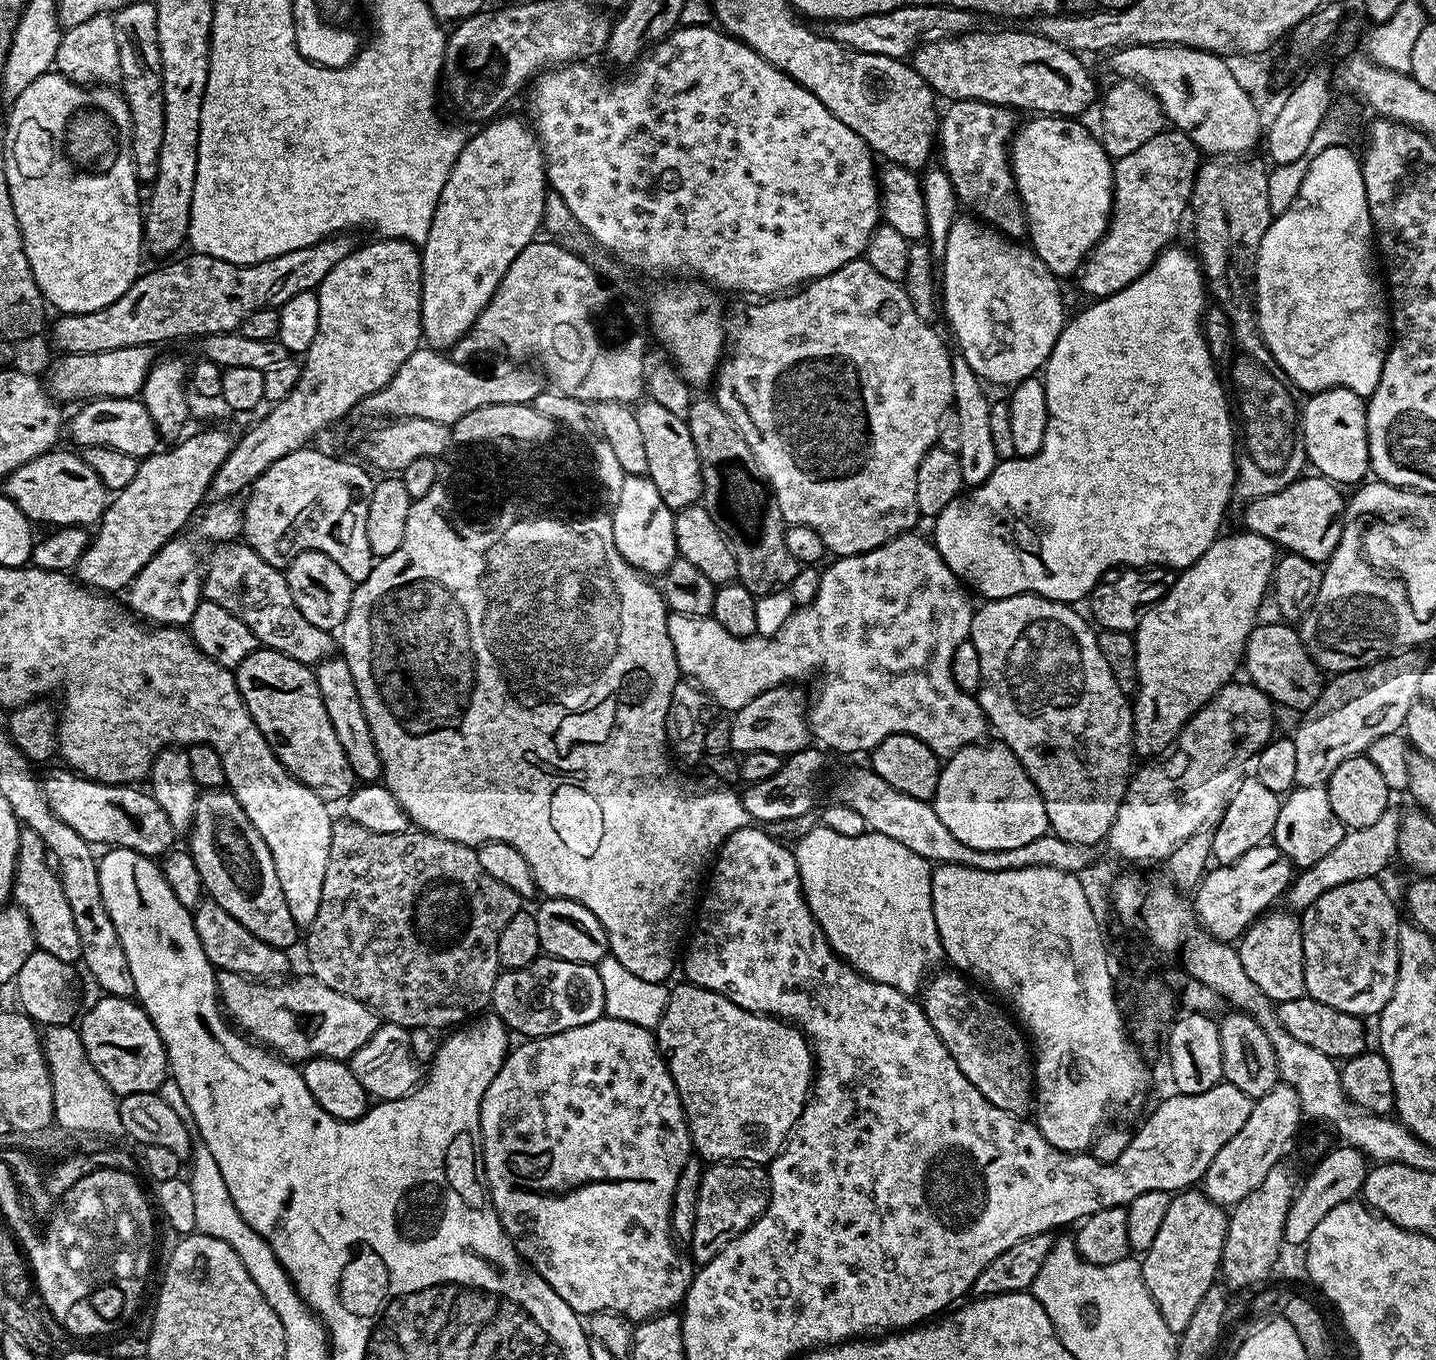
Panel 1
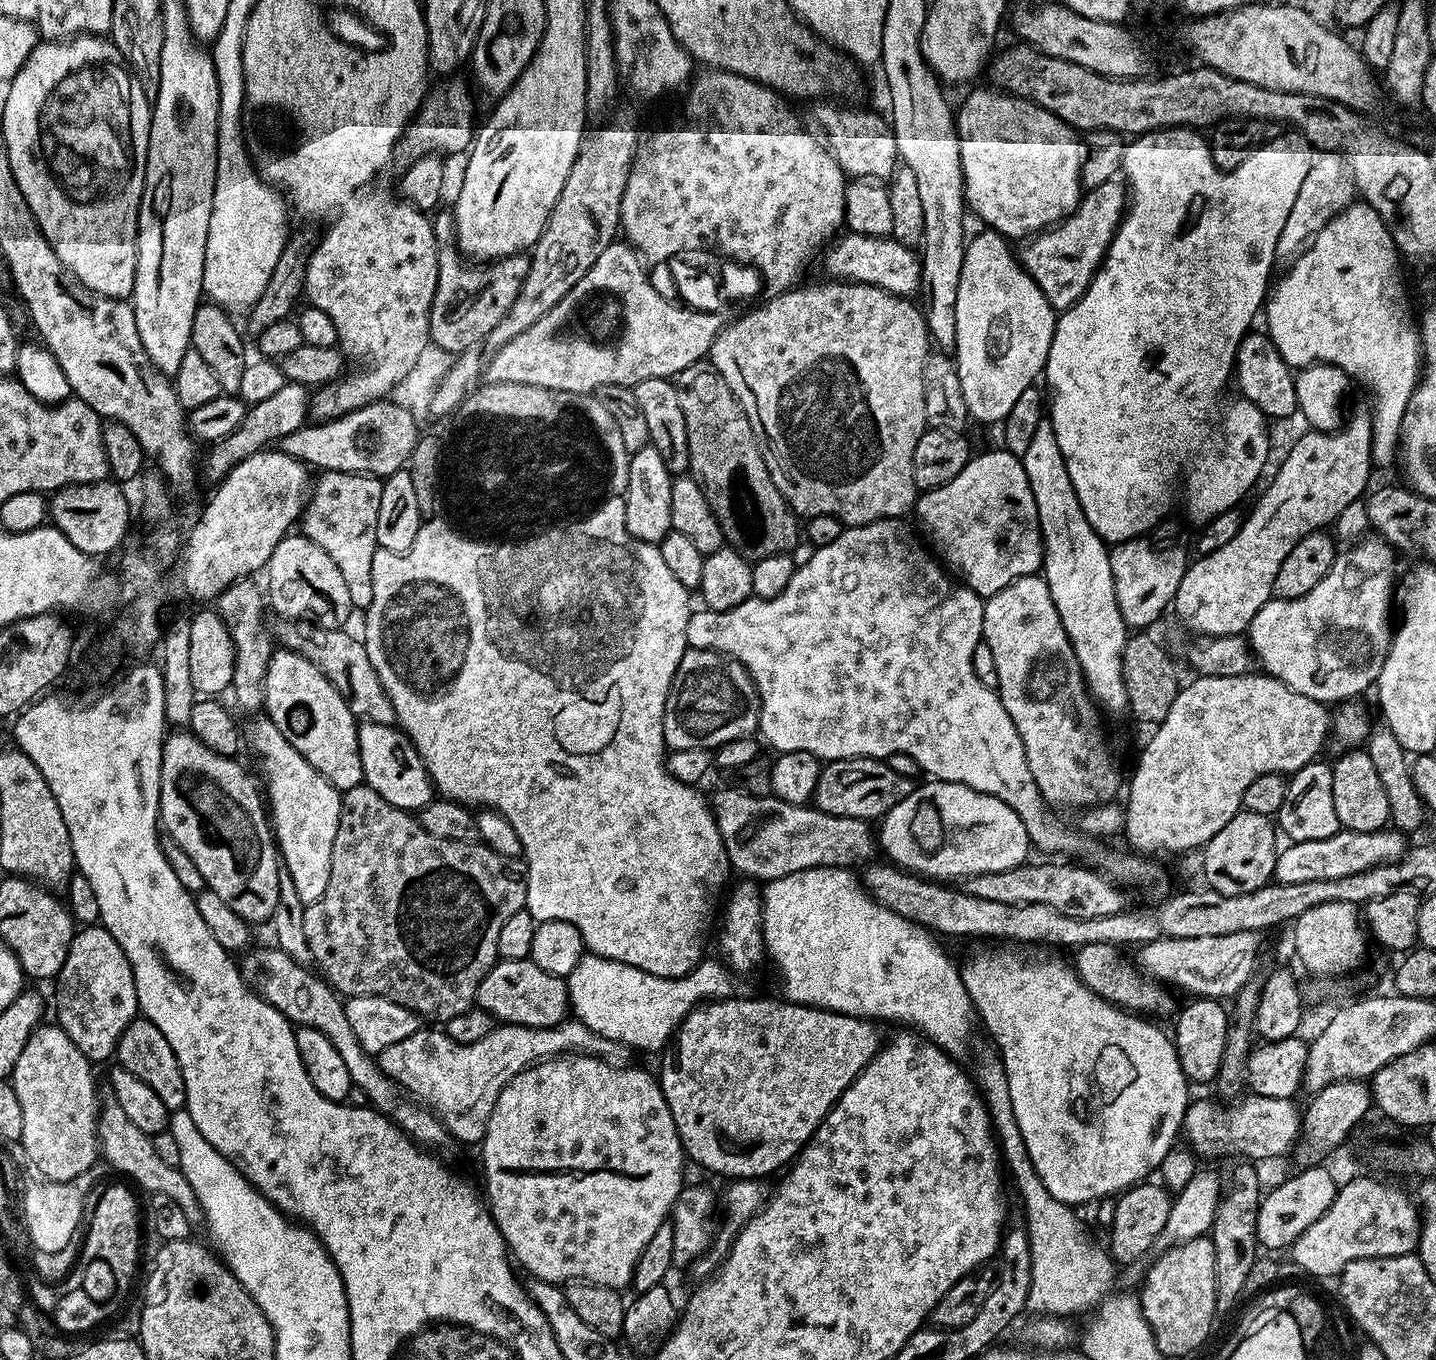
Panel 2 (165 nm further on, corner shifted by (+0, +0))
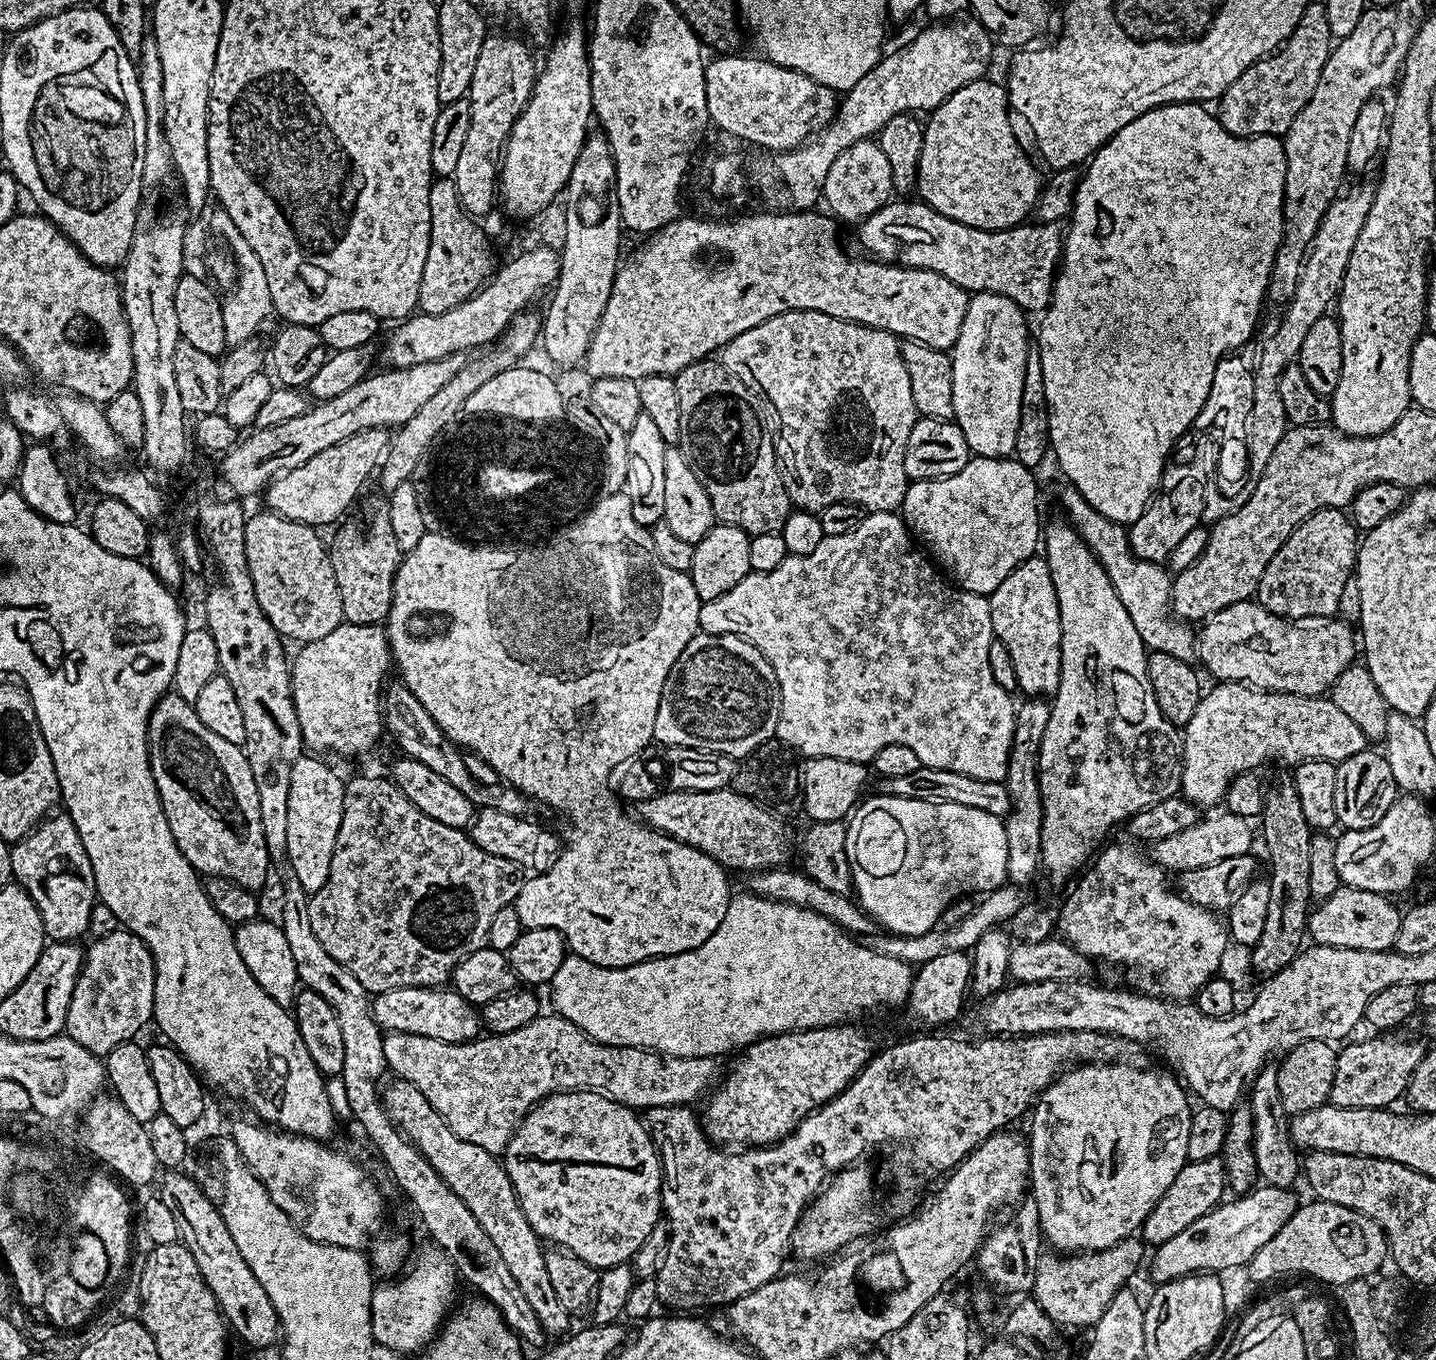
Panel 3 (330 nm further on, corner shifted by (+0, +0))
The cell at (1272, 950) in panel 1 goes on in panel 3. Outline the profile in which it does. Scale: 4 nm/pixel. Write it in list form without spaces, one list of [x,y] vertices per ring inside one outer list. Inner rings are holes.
[[[1275,1063],[1265,1064],[1264,1069],[1250,1085],[1250,1107],[1254,1118],[1254,1162],[1257,1175],[1269,1186],[1276,1188],[1293,1187],[1293,1182],[1300,1174],[1302,1164],[1298,1149],[1292,1143],[1292,1135],[1288,1129],[1290,1117],[1286,1106],[1282,1106],[1282,1094],[1278,1094],[1278,1067]]]

